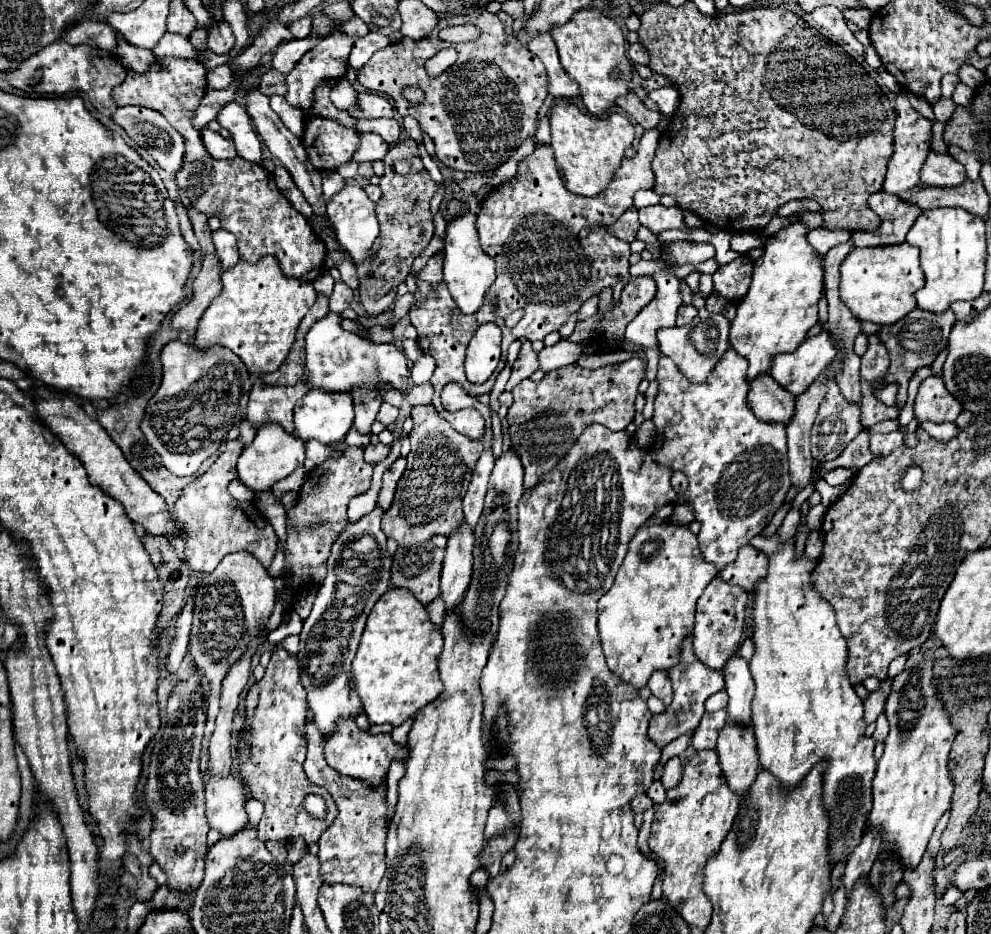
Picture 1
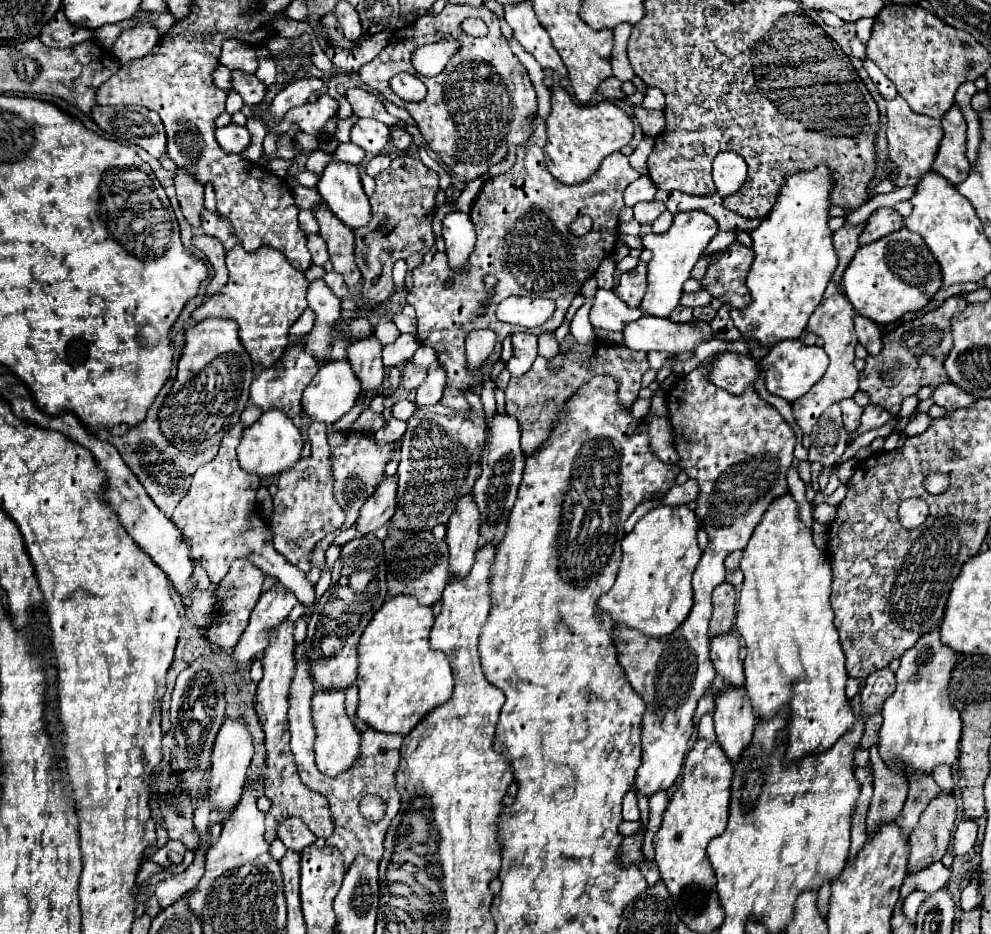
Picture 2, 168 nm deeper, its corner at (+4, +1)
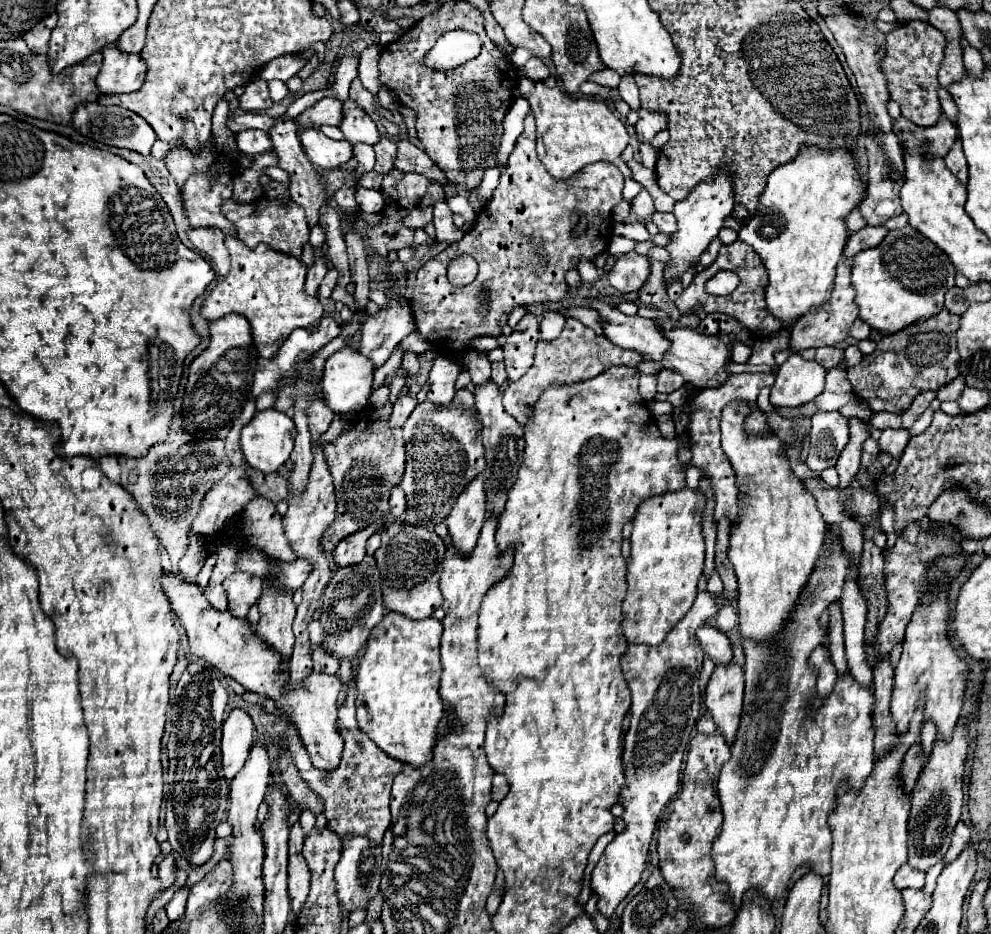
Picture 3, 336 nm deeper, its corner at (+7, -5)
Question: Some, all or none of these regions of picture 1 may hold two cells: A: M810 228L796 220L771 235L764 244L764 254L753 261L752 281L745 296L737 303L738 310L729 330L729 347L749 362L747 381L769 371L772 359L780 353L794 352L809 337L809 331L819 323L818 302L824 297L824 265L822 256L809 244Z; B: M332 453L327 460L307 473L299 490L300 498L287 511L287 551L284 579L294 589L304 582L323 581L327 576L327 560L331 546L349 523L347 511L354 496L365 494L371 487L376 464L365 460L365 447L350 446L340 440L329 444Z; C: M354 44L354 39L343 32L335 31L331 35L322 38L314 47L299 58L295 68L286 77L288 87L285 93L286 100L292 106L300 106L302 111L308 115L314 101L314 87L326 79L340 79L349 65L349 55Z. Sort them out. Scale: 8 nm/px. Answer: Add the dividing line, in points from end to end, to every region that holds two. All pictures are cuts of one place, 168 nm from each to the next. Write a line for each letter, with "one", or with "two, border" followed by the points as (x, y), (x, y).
A: one
B: one
C: one

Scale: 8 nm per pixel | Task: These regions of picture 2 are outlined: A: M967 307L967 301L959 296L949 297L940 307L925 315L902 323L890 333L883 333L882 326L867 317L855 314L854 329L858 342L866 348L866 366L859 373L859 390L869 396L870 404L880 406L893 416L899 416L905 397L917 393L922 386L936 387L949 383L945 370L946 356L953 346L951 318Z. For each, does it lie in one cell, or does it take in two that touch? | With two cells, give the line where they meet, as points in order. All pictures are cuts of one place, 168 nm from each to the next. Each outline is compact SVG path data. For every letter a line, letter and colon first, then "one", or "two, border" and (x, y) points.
A: two, border (883, 333), (881, 337), (881, 350), (874, 356), (868, 356)

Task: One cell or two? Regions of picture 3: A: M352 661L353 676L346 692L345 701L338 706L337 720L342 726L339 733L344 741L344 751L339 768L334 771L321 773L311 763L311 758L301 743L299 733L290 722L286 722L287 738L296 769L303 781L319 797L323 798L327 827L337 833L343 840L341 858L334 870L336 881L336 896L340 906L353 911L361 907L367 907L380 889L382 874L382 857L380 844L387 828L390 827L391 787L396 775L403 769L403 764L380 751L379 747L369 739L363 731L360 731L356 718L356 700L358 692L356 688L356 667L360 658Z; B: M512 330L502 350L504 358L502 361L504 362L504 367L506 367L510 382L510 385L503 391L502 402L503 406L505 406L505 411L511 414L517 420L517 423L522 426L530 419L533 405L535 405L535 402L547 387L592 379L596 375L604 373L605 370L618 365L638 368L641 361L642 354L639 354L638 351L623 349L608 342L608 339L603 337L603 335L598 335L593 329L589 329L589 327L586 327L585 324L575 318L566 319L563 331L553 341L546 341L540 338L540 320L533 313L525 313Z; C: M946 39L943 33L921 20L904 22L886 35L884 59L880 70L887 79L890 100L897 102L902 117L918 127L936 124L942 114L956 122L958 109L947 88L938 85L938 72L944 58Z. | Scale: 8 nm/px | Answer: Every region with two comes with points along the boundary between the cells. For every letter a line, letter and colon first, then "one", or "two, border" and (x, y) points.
A: two, border (344, 841), (351, 833), (366, 836), (379, 844)
B: two, border (539, 337), (529, 368), (517, 380), (510, 382)
C: two, border (940, 87), (937, 90), (937, 100), (943, 113)

